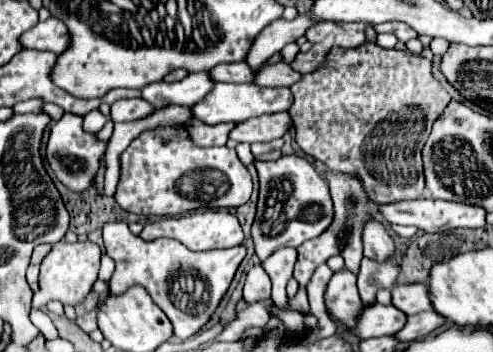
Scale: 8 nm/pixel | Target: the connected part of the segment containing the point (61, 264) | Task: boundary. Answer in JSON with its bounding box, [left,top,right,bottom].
[32,240,101,309]

